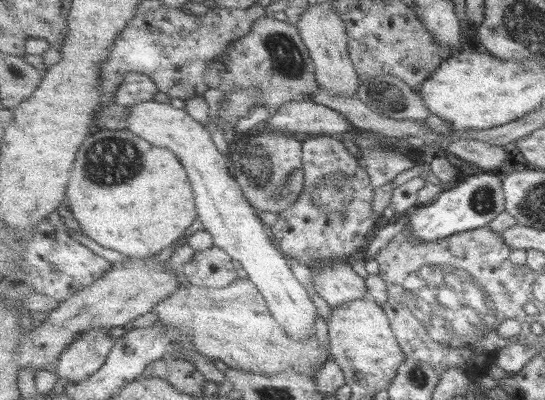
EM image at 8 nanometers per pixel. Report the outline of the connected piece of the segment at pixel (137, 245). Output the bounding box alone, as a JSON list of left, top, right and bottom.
[68,129,200,259]

